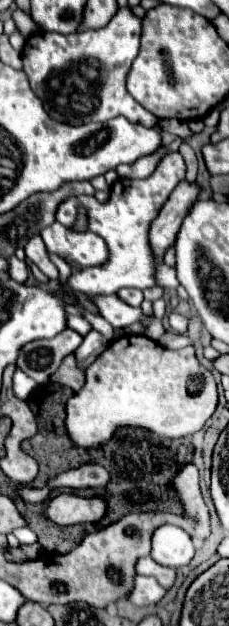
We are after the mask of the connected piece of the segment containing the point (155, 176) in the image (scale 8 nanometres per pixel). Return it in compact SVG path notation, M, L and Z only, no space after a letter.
M180 153L166 155L154 173L146 179L118 179L110 191L110 199L106 203L100 203L96 197L90 195L78 195L68 197L58 205L56 221L60 221L64 227L70 227L74 223L78 205L86 205L88 217L90 217L90 231L106 239L106 245L110 245L110 261L102 267L94 269L82 269L74 271L70 277L70 287L84 291L88 297L98 293L118 293L124 287L136 287L136 289L148 289L156 285L156 255L148 241L148 231L152 221L158 217L162 205L170 197L172 189L186 177L186 163Z

